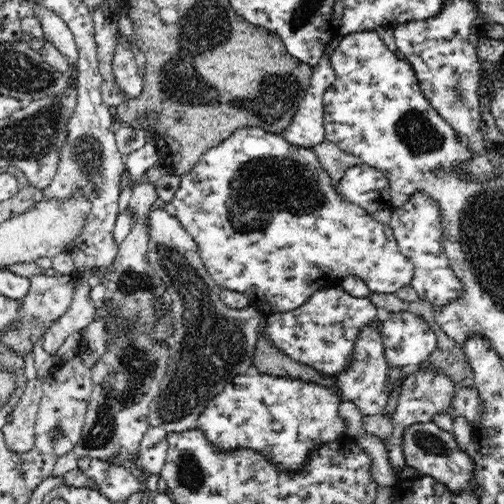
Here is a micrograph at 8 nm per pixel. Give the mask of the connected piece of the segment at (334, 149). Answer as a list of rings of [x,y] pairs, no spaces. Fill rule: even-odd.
[[[325,140],[316,144],[312,150],[316,153],[322,168],[328,173],[334,186],[338,185],[347,168],[363,163],[362,159],[343,151],[337,144],[330,141]]]

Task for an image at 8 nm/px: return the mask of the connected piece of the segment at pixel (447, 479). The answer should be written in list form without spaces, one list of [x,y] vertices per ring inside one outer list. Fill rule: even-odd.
[[[433,421],[413,424],[406,428],[402,452],[408,467],[410,466],[420,475],[431,476],[436,482],[447,487],[452,495],[470,492],[480,499],[484,494],[484,486],[476,479],[476,464],[473,457],[456,443],[452,431],[440,428]]]

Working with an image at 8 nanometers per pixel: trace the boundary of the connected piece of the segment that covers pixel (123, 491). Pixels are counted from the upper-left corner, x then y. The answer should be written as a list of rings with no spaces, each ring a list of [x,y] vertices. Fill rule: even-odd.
[[[78,457],[77,468],[114,503],[128,500],[139,489],[146,494],[148,492],[145,483],[120,465],[90,457]]]

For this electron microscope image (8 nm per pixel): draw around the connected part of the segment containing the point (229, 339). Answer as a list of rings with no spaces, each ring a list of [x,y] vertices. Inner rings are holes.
[[[156,209],[149,214],[149,243],[147,257],[166,286],[166,296],[173,310],[174,335],[170,338],[170,358],[161,380],[161,391],[150,403],[149,427],[162,427],[167,433],[184,432],[197,428],[198,418],[207,404],[220,394],[226,384],[235,376],[252,373],[253,357],[259,340],[260,326],[264,315],[255,310],[253,305],[246,310],[232,309],[225,306],[220,299],[220,288],[208,274],[202,262],[196,241],[184,230],[176,216],[165,209]]]

